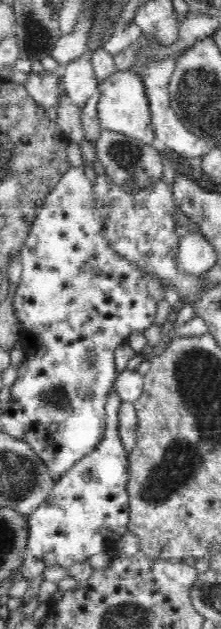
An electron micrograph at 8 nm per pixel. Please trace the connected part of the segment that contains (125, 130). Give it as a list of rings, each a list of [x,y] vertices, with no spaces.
[[[117,72],[115,75],[111,75],[107,81],[99,84],[97,92],[100,94],[97,104],[98,121],[102,130],[121,133],[146,144],[156,144],[146,89],[143,88],[143,82],[137,76]]]

